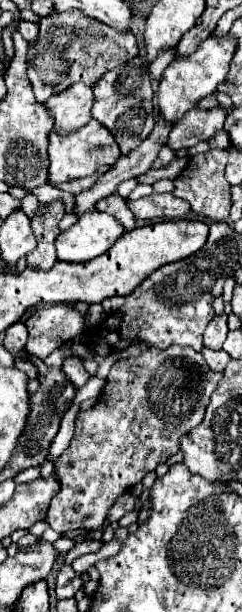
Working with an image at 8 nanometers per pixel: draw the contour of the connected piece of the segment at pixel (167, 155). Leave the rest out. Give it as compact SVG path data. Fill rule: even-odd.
M164 146L162 150L160 150L160 154L158 154L158 158L154 160L154 166L152 168L164 168L164 166L168 166L172 160L174 160L174 150L170 150L168 146Z

